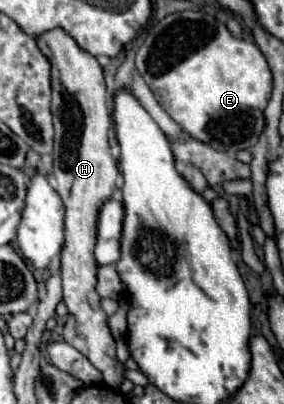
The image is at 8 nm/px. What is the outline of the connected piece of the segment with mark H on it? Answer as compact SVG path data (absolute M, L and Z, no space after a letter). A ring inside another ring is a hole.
M62 28L48 30L36 36L40 52L52 66L52 118L54 118L54 178L58 182L66 216L64 216L64 248L62 248L62 288L64 304L68 306L68 318L64 324L64 340L82 352L108 380L110 388L118 388L122 382L124 364L116 360L114 338L108 330L108 316L100 308L100 296L94 290L96 268L92 250L96 238L96 216L104 200L108 200L116 188L118 168L110 154L108 130L110 116L106 108L106 86L98 60L82 50L70 34Z

